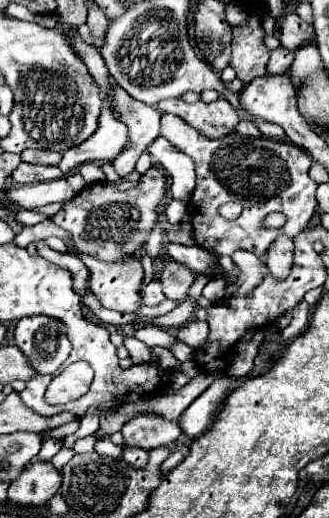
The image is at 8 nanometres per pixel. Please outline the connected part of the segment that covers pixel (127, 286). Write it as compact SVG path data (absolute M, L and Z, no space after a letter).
M136 261L98 263L100 275L90 277L90 291L106 309L120 313L136 313L142 307L142 265Z

